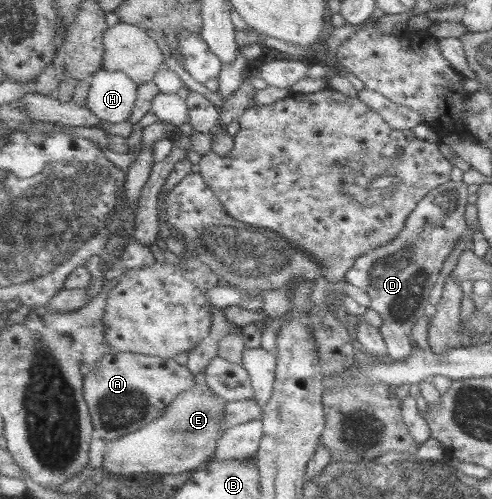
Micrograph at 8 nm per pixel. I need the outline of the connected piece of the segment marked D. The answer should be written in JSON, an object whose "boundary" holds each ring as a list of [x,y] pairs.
{"boundary":[[[449,182],[446,187],[438,185],[416,203],[403,229],[393,239],[356,257],[352,267],[348,267],[344,273],[347,283],[367,293],[369,309],[379,314],[383,322],[378,333],[387,349],[386,359],[405,361],[414,346],[410,331],[414,329],[417,319],[424,315],[429,291],[437,279],[443,260],[465,233],[463,211],[467,204],[466,196],[462,182]]]}

